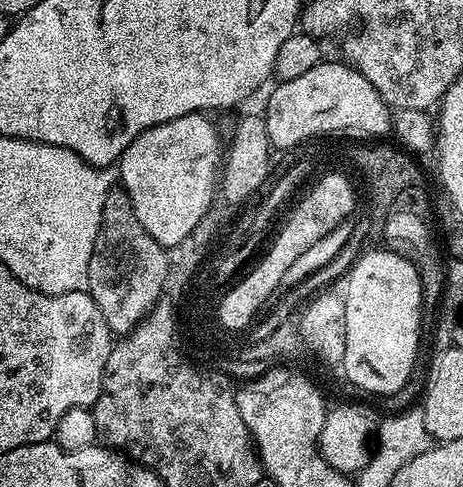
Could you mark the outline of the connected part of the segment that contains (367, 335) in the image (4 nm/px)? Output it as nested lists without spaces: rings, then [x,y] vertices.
[[[386,249],[364,250],[359,267],[347,270],[349,281],[340,281],[339,306],[345,312],[347,346],[338,370],[355,387],[371,395],[395,397],[410,379],[417,357],[421,277],[405,257]]]

